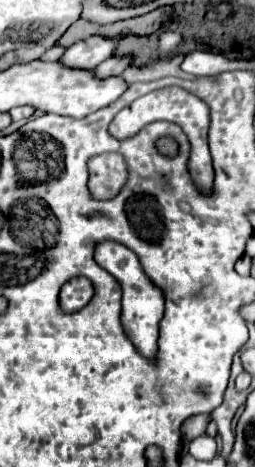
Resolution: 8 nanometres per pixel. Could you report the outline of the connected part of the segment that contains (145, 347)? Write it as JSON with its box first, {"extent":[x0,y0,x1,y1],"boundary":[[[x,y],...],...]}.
{"extent":[94,240,164,358],"boundary":[[[114,240],[98,242],[94,248],[94,260],[98,266],[102,266],[106,272],[110,272],[122,284],[122,292],[124,292],[122,326],[124,326],[128,338],[136,344],[138,352],[142,352],[146,358],[154,358],[156,356],[156,340],[158,340],[158,322],[164,312],[162,292],[158,292],[158,288],[154,288],[154,284],[150,284],[150,280],[142,272],[142,266],[140,266],[136,254],[120,242],[114,242]]]}

